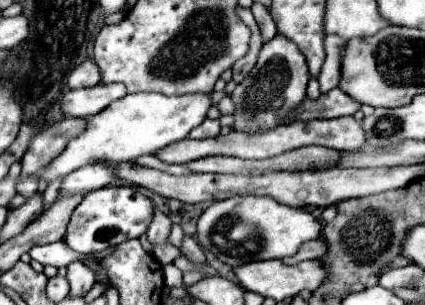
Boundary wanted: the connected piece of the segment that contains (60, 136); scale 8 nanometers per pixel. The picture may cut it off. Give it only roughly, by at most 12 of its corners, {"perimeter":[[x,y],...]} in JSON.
{"perimeter":[[64,117],[34,135],[22,163],[20,195],[38,191],[38,171],[54,159],[84,119]]}

